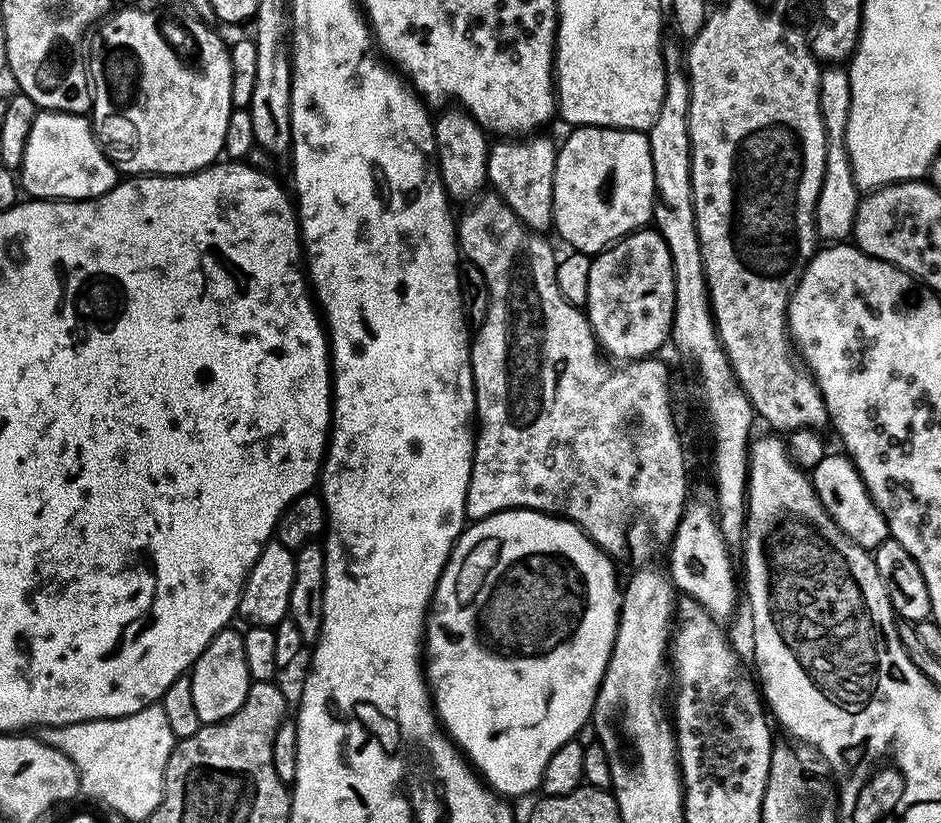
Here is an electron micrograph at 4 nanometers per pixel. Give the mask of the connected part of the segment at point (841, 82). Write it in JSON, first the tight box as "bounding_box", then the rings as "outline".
{"bounding_box":[816,62,862,242],"outline":[[[836,62],[821,67],[818,106],[822,110],[828,145],[826,146],[824,185],[816,203],[816,230],[821,241],[844,242],[852,235],[854,218],[862,199],[862,193],[854,182],[850,154],[846,150],[846,122],[850,122],[850,78],[847,67]]]}

